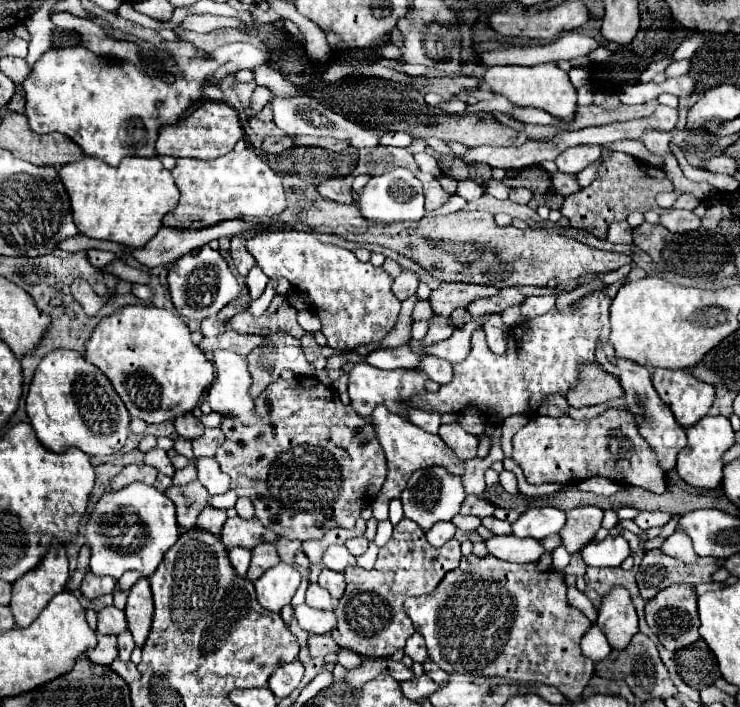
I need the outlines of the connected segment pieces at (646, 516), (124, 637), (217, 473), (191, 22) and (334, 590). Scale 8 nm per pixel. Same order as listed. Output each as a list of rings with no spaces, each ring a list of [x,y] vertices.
[[[642,511],[634,523],[640,527],[640,529],[650,529],[650,527],[662,527],[666,525],[674,515],[672,513],[662,513],[662,511]]]
[[[124,631],[118,635],[118,651],[120,651],[120,659],[122,661],[130,661],[130,653],[134,649],[134,639],[130,635],[130,631]]]
[[[194,459],[198,469],[198,481],[208,489],[210,495],[220,495],[230,489],[230,479],[220,471],[216,459]]]
[[[186,15],[182,23],[178,23],[180,29],[196,31],[196,33],[210,33],[214,29],[222,27],[240,27],[242,23],[238,19],[228,17],[216,17],[216,15]]]
[[[322,569],[320,577],[318,577],[318,585],[326,587],[332,595],[332,599],[340,599],[344,589],[346,589],[346,581],[344,581],[344,573],[336,573],[336,571],[328,571]]]

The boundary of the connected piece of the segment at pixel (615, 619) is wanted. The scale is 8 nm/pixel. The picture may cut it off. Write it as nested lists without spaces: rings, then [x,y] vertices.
[[[614,587],[602,597],[596,625],[604,631],[612,649],[628,647],[630,639],[638,633],[638,617],[624,587]]]

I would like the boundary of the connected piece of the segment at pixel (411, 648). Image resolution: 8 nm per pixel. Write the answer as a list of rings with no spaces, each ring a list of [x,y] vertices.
[[[414,633],[408,641],[406,641],[406,647],[404,647],[404,653],[412,657],[414,663],[424,663],[424,659],[428,659],[428,653],[426,653],[426,645],[424,645],[424,637]]]

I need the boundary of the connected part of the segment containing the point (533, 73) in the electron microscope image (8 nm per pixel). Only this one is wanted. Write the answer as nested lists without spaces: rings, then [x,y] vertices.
[[[542,63],[536,67],[488,67],[484,81],[488,87],[504,95],[510,103],[520,107],[536,107],[550,115],[554,115],[560,121],[574,121],[576,115],[576,89],[568,79],[568,73],[564,73],[556,63]]]

